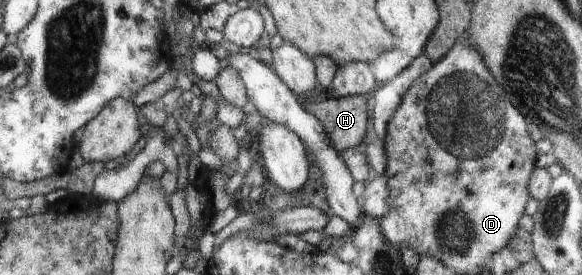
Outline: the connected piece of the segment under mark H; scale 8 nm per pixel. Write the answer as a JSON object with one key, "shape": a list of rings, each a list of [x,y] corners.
{"shape":[[[348,96],[339,100],[327,99],[318,106],[307,98],[297,98],[299,104],[321,118],[329,144],[339,153],[357,147],[366,131],[367,96]]]}

